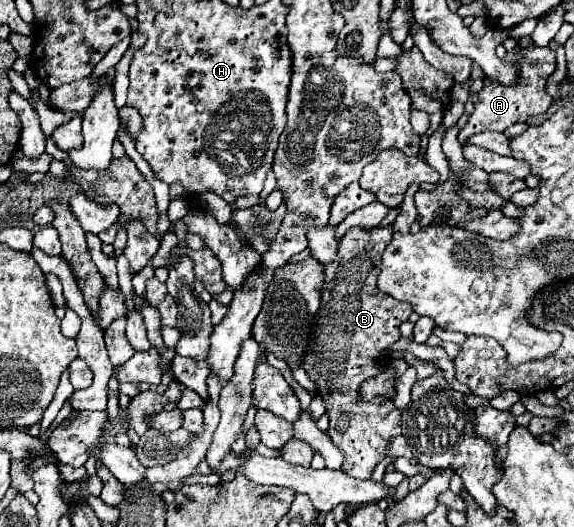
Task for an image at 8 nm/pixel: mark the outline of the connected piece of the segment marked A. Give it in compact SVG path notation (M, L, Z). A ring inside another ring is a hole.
M516 47L514 53L506 53L506 57L502 59L506 63L512 63L518 69L518 79L514 85L502 85L494 79L484 79L484 87L478 95L478 103L474 105L474 111L468 117L466 127L460 131L458 139L464 145L466 137L474 135L474 133L482 133L482 131L504 131L506 127L518 123L518 121L528 121L534 119L542 113L548 111L548 107L552 105L552 97L546 93L546 83L548 77L556 71L556 55L550 47L530 47L530 49L522 49Z

